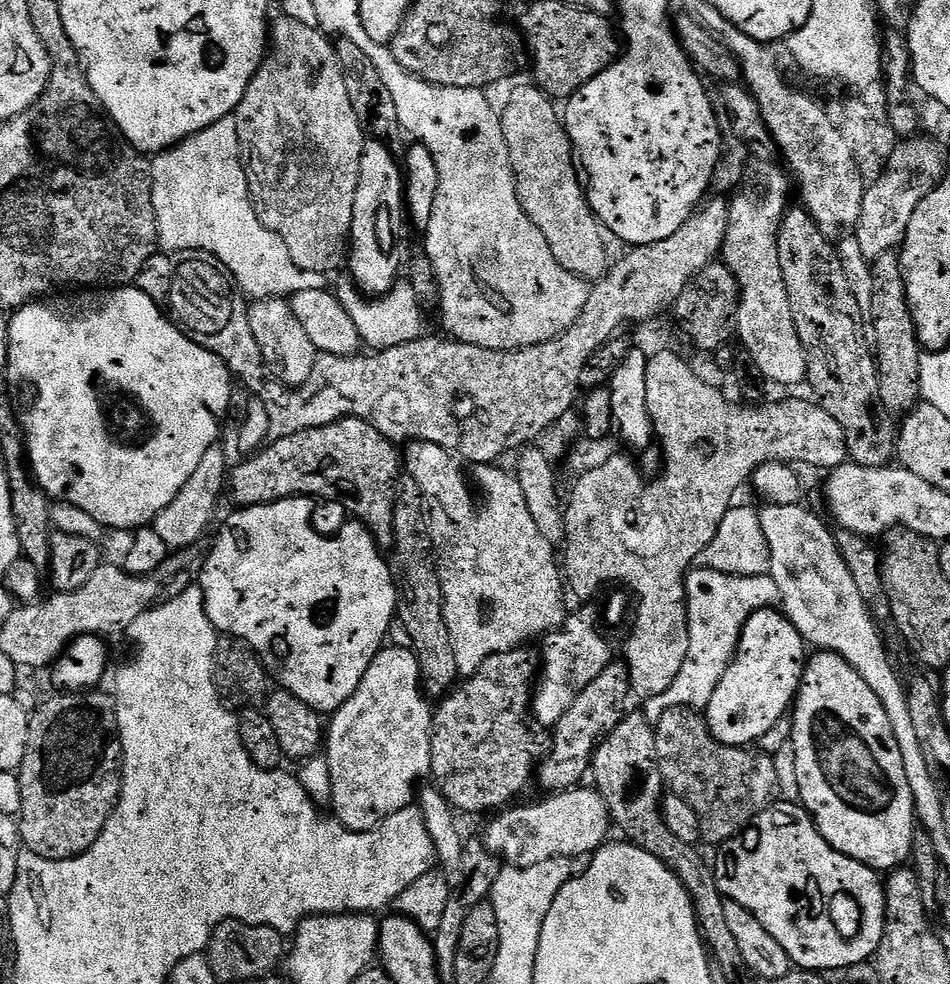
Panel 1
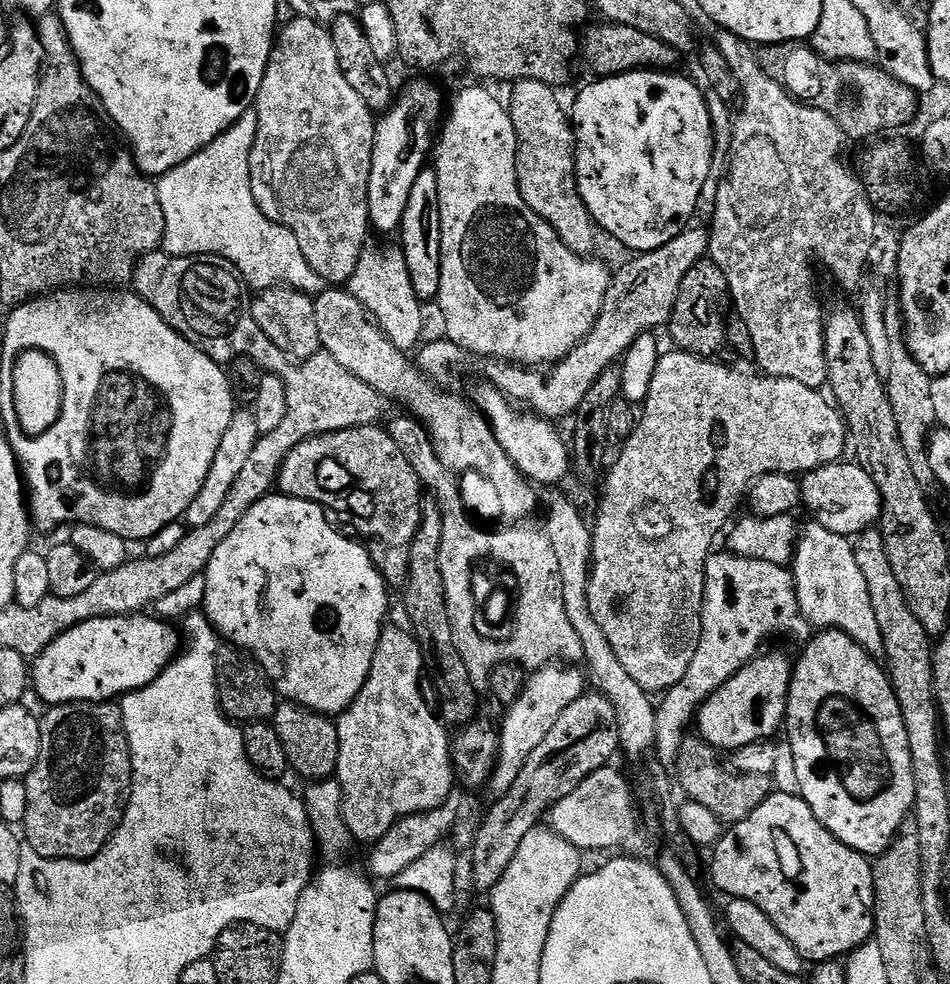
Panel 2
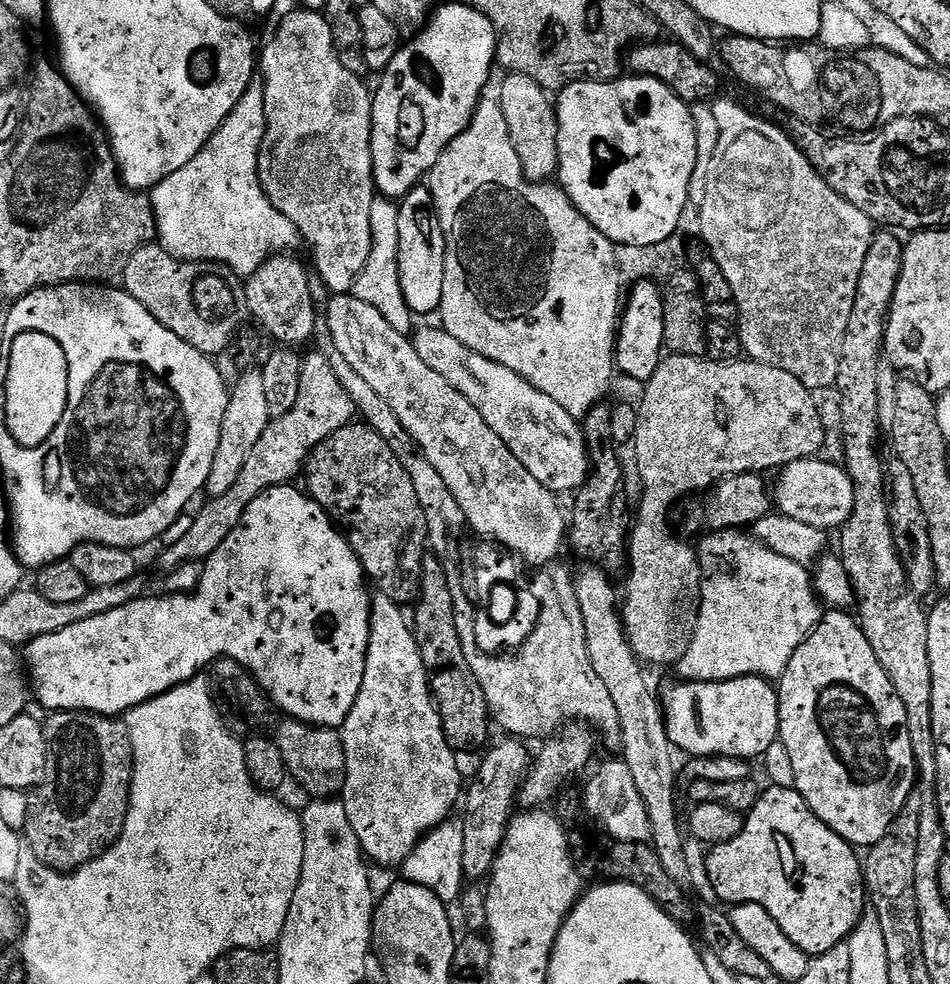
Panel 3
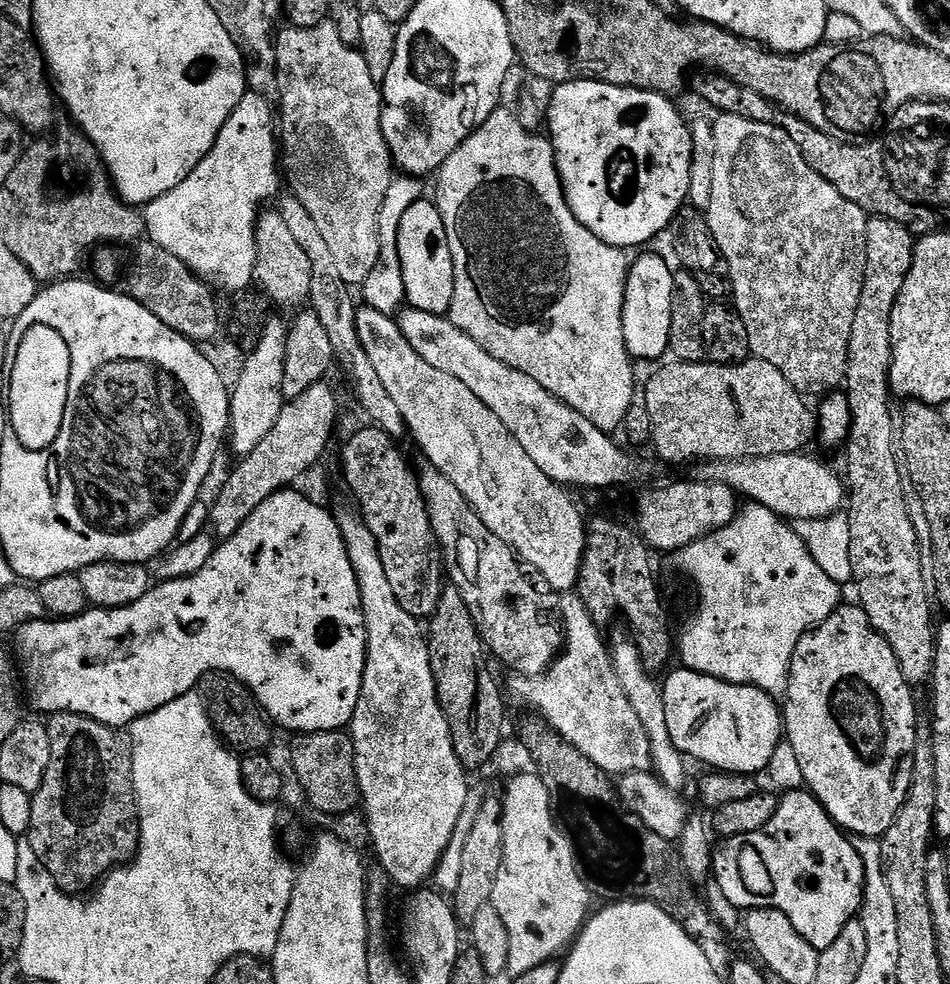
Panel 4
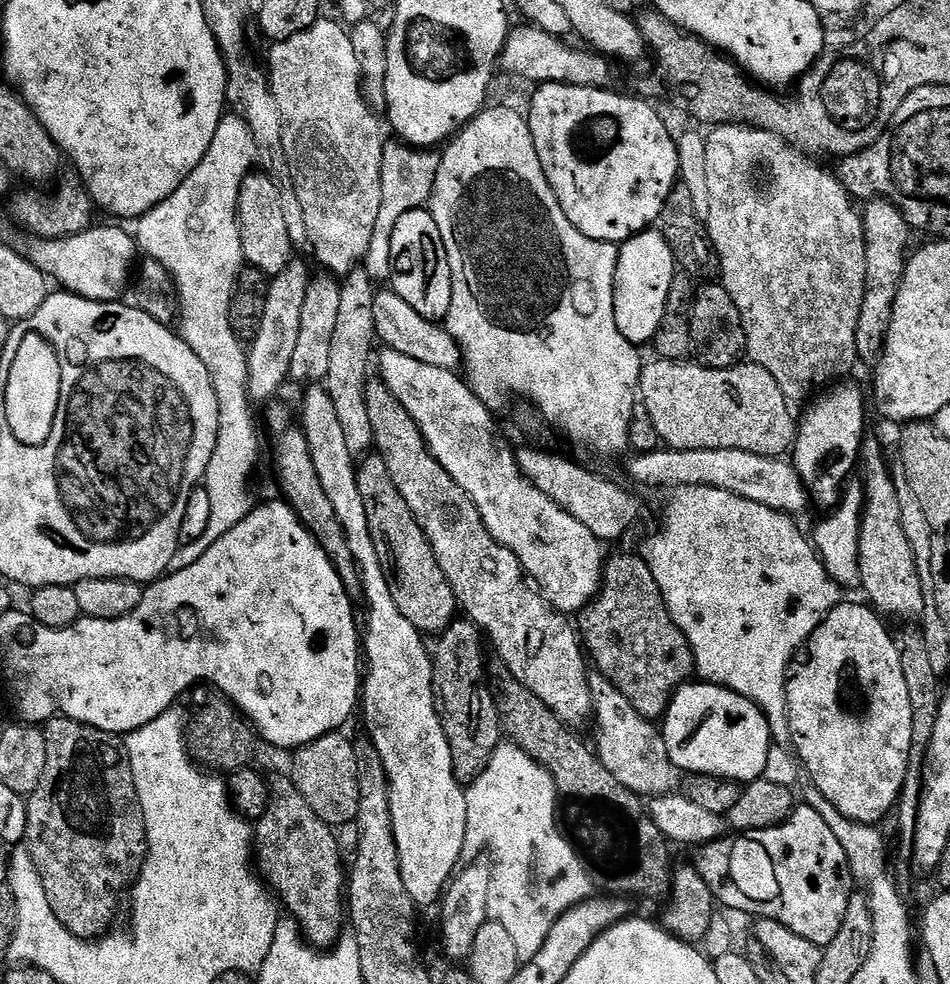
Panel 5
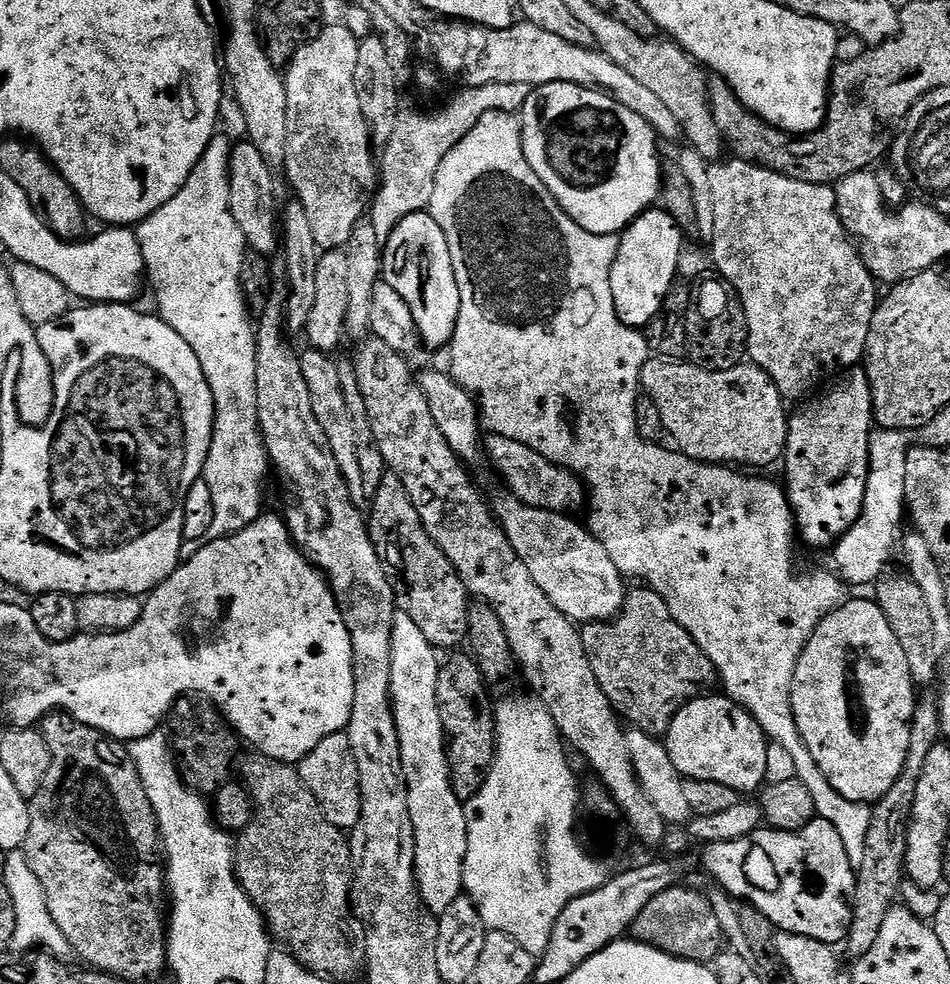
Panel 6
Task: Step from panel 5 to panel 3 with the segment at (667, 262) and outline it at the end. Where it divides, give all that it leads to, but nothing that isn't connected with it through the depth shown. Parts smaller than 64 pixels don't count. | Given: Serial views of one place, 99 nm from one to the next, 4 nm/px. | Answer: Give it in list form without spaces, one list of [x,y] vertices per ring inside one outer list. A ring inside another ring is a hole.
[[[643,279],[639,283],[633,283],[631,285],[630,290],[632,293],[627,293],[626,296],[626,303],[623,305],[622,308],[622,315],[618,321],[618,335],[616,337],[616,355],[614,357],[617,369],[622,373],[625,372],[626,375],[629,376],[632,380],[640,380],[639,382],[647,382],[648,379],[654,374],[654,370],[658,370],[658,366],[660,365],[662,357],[665,355],[666,349],[664,347],[664,293],[662,291],[661,285],[658,283],[653,282],[651,279]]]

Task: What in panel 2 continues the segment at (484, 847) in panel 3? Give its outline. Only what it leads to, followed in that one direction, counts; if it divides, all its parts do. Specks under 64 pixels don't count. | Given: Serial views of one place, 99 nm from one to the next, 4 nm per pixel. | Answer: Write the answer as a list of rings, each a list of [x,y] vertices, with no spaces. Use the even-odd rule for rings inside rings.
[[[564,662],[546,664],[527,677],[523,692],[507,709],[508,717],[505,718],[504,725],[498,728],[500,749],[496,755],[496,765],[492,767],[492,776],[486,785],[486,792],[489,792],[490,797],[504,796],[510,786],[514,785],[526,760],[553,729],[554,722],[561,717],[562,710],[586,692],[584,678],[586,682],[584,672],[582,674],[576,666],[569,666]]]

